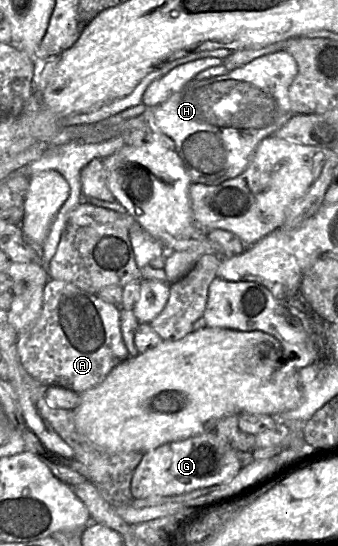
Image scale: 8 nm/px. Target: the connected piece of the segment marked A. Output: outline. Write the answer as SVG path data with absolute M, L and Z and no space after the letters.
M50 279L44 288L39 317L32 326L18 334L17 349L24 369L45 386L60 386L82 394L101 383L118 364L130 357L120 327L121 308L98 294L86 292L75 285Z

